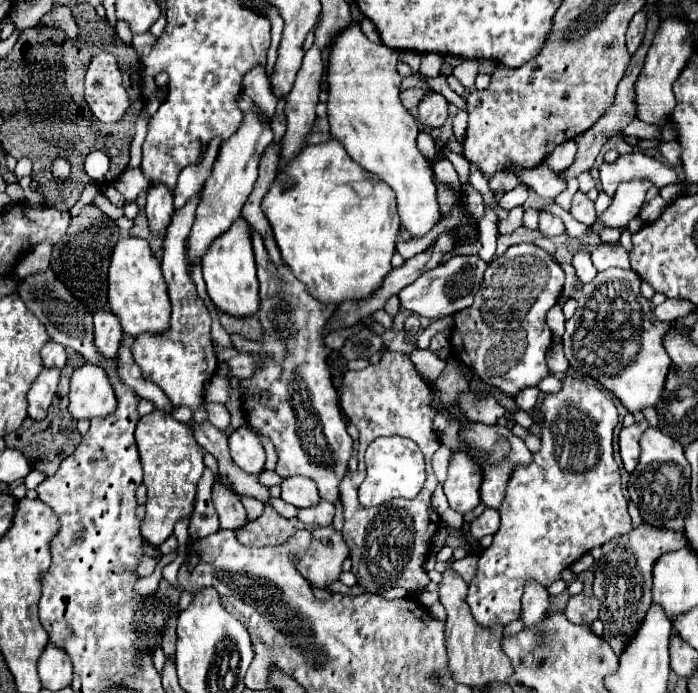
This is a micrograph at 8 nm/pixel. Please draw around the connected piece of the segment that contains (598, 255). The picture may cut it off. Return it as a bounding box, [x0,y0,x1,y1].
[591,244,629,270]

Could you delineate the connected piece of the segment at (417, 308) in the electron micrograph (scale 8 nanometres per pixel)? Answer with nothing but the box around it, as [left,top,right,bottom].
[399,254,487,318]

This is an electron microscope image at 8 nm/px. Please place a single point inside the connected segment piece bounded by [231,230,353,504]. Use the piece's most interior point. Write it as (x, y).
(303, 419)

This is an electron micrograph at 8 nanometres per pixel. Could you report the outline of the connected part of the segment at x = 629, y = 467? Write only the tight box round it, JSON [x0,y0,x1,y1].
[619,420,647,472]

